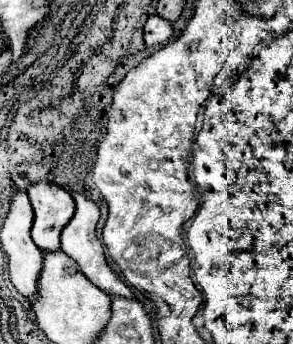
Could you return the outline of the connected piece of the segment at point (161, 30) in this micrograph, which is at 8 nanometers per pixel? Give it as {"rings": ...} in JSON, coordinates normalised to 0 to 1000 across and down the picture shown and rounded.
{"rings":[[[512,47],[491,76],[491,122],[505,140],[553,134],[587,105],[587,70],[546,47]]]}

